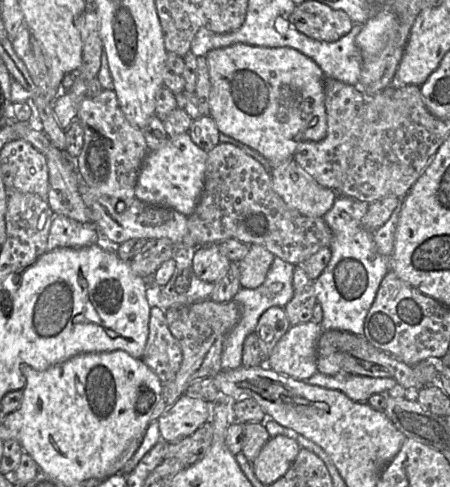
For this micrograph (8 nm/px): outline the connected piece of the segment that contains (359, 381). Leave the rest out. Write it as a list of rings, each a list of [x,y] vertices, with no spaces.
[[[318,371],[312,375],[307,383],[327,389],[339,390],[356,402],[367,402],[375,393],[387,393],[397,382],[391,378],[375,378],[341,372],[329,376]]]

